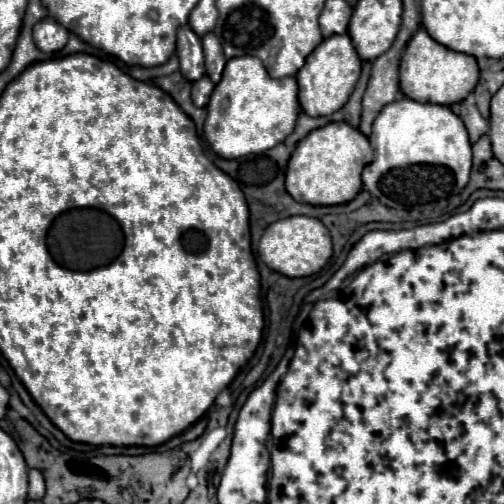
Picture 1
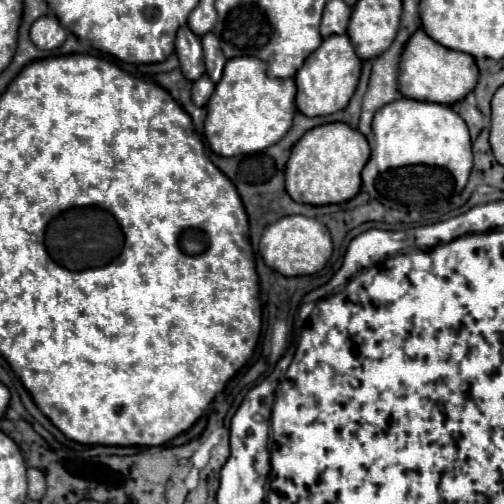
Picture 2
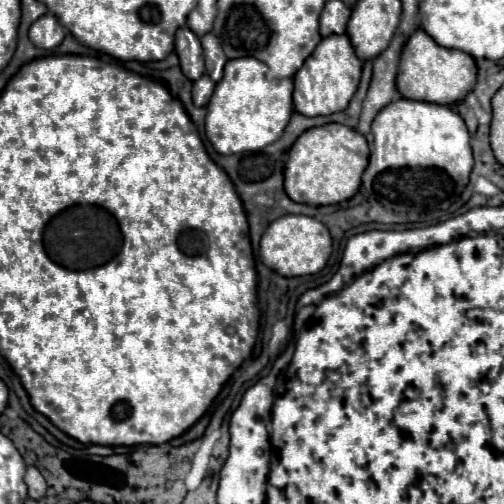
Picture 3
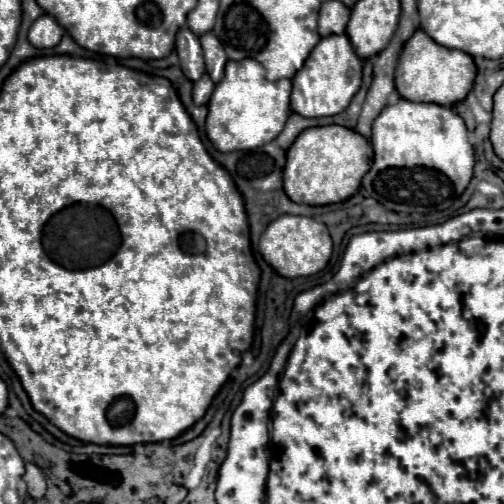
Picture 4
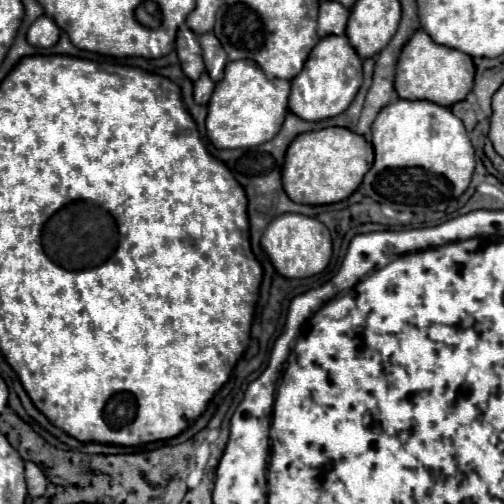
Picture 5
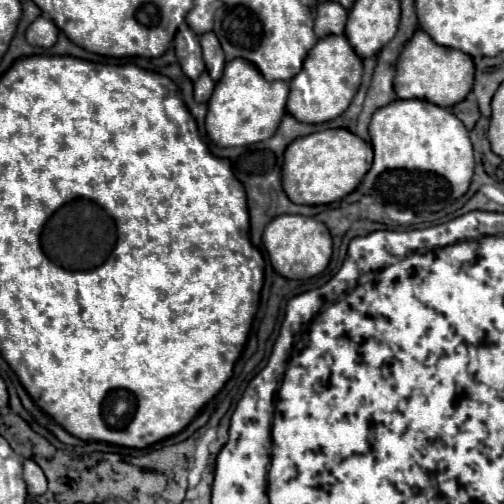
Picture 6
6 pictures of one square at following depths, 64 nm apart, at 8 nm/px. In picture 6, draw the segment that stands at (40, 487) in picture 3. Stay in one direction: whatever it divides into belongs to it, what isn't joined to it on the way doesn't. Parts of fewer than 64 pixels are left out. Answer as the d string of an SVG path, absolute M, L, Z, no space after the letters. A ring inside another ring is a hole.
M24 460L24 480L30 496L40 496L46 492L46 476L34 460Z

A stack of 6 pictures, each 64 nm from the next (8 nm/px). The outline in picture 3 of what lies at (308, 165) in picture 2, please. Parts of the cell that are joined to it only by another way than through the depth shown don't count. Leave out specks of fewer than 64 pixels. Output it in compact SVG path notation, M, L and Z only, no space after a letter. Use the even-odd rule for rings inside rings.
M326 124L306 130L290 148L284 168L284 190L300 204L324 206L352 198L360 188L360 178L368 166L370 148L366 138L342 124Z

